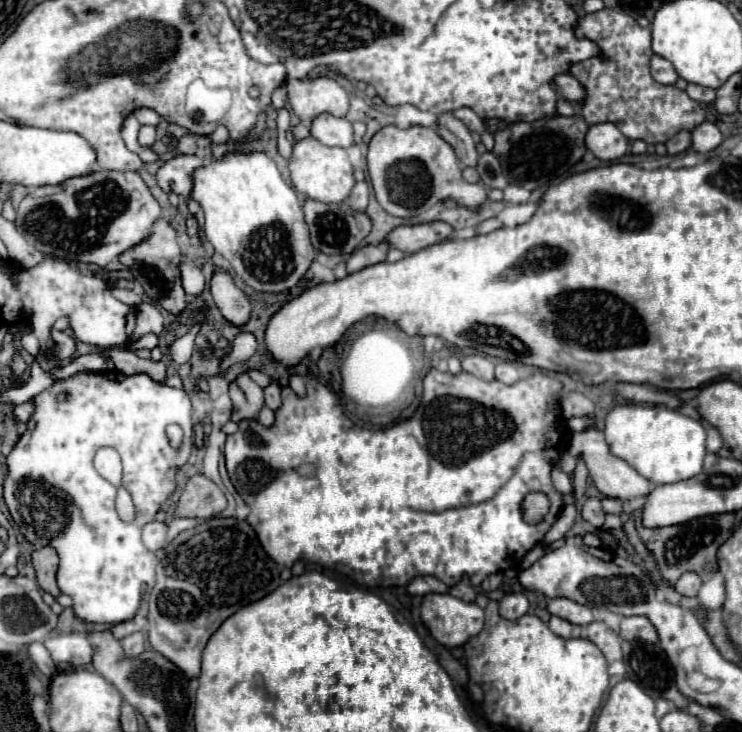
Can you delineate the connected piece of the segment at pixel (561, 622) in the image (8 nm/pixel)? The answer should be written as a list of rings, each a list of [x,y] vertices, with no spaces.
[[[551,617],[549,629],[563,639],[575,639],[575,637],[583,635],[583,629],[579,625],[573,625],[573,623],[569,623],[565,619],[559,619],[559,617]]]

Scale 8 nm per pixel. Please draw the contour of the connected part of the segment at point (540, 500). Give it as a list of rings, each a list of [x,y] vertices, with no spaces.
[[[531,493],[523,501],[524,519],[530,523],[537,523],[546,515],[550,507],[550,501],[541,493]]]

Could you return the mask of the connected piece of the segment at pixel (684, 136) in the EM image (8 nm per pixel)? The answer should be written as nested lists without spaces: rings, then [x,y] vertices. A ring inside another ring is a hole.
[[[679,131],[679,135],[671,137],[665,145],[667,145],[667,155],[675,157],[675,155],[681,155],[689,149],[689,143],[691,143],[691,133],[689,131]]]

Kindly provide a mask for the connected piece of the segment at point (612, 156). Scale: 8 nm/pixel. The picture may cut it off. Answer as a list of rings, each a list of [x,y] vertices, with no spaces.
[[[599,123],[589,127],[585,145],[597,159],[615,161],[627,153],[629,141],[613,123]]]

